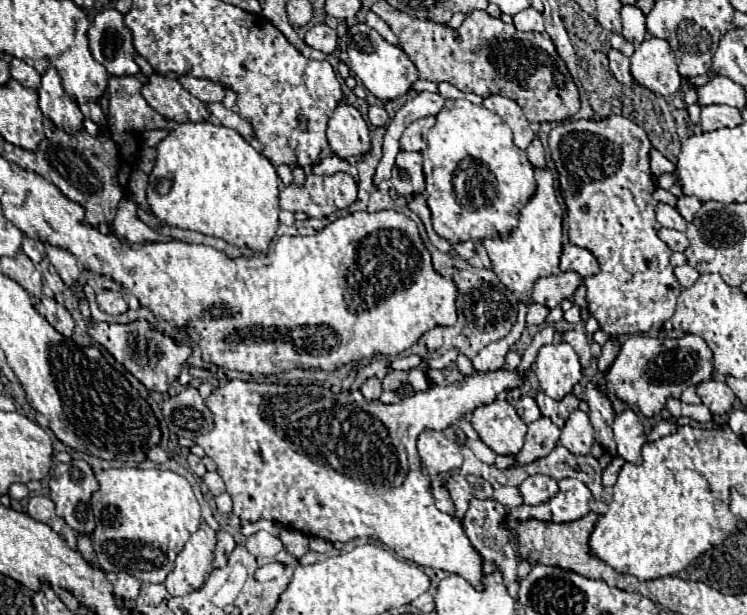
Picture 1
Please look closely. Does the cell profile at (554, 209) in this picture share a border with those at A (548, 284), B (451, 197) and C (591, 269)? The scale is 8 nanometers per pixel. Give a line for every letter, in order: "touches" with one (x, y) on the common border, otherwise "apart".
A: touches (536, 280)
B: touches (518, 212)
C: touches (559, 258)

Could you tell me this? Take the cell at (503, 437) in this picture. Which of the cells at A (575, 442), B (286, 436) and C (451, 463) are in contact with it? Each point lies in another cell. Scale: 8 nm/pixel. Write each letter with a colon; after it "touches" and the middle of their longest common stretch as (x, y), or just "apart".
A: apart
B: touches (485, 403)
C: apart

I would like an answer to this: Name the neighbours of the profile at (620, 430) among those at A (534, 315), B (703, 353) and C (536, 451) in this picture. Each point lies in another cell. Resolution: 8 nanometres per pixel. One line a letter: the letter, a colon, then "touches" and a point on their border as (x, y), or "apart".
A: apart
B: touches (634, 408)
C: apart

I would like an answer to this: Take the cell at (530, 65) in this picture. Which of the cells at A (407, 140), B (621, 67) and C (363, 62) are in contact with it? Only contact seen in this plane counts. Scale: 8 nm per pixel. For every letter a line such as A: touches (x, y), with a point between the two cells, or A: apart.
A: apart
B: apart
C: touches (411, 61)

